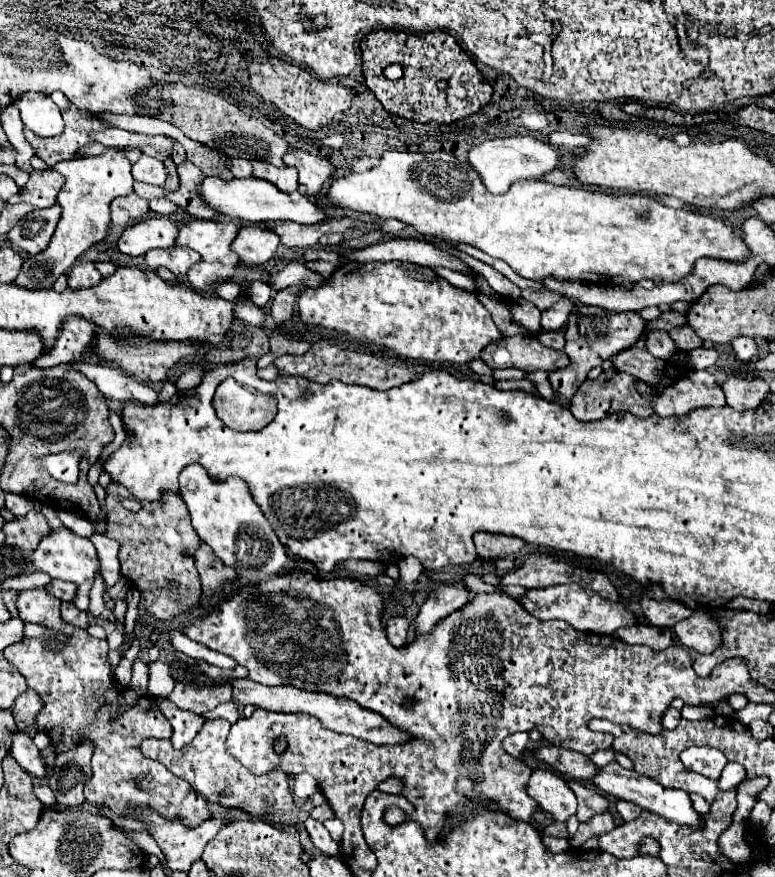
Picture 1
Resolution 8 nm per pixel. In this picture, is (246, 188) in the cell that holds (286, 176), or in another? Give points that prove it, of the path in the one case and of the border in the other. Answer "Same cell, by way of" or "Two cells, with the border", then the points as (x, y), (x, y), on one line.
Two cells, with the border (253, 176), (274, 183), (284, 193), (290, 194), (297, 191)

